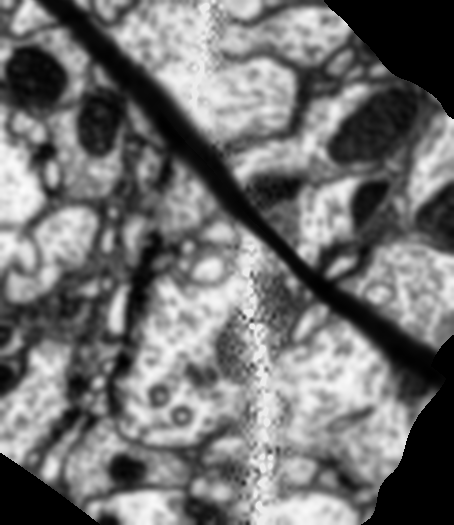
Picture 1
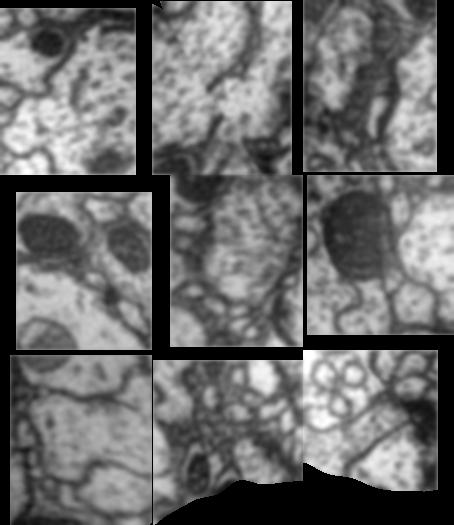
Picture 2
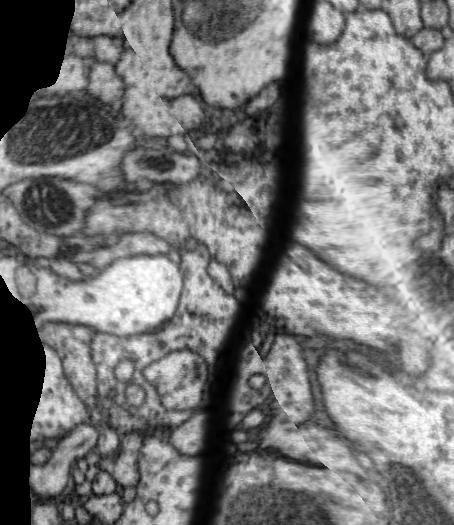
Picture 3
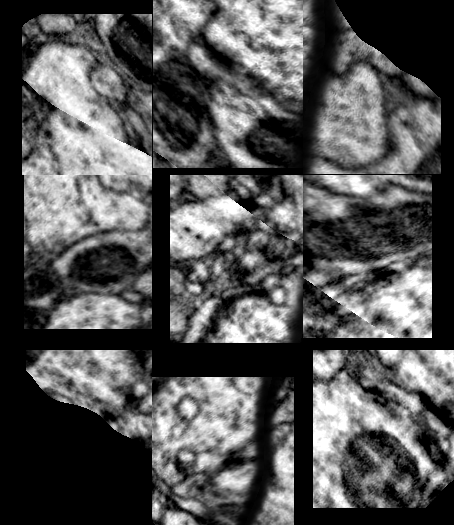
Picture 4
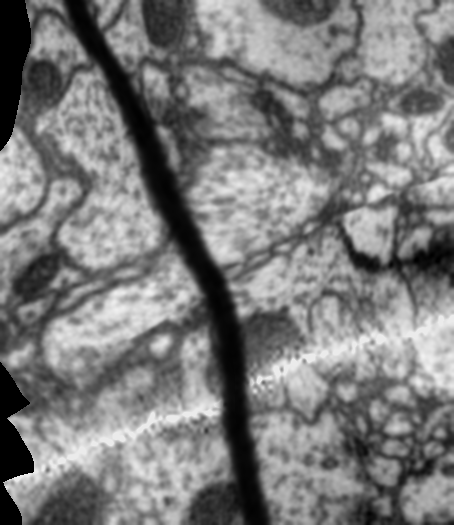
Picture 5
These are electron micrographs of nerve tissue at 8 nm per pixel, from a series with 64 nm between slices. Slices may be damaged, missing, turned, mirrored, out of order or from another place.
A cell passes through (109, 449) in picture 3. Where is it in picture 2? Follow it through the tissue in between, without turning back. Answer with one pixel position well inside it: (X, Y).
(414, 362)

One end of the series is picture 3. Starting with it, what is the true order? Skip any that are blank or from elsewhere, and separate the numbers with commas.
3, 5, 2, 1, 4

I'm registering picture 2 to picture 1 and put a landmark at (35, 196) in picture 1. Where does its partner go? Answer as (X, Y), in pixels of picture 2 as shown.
(135, 342)

